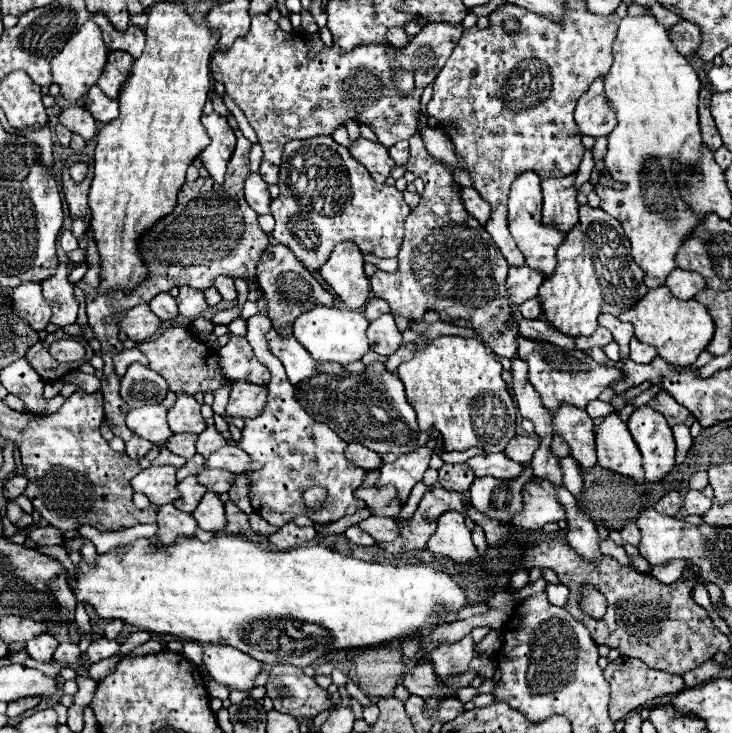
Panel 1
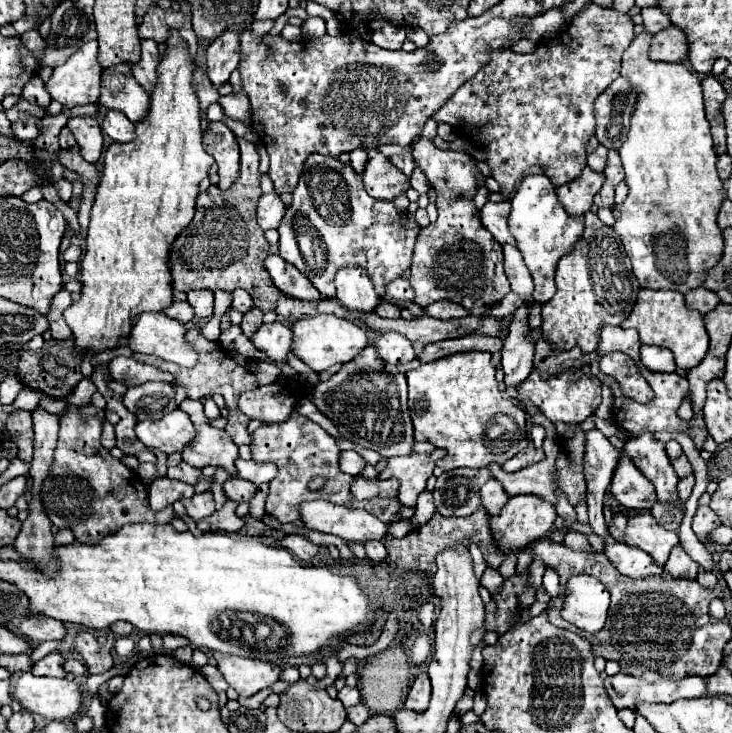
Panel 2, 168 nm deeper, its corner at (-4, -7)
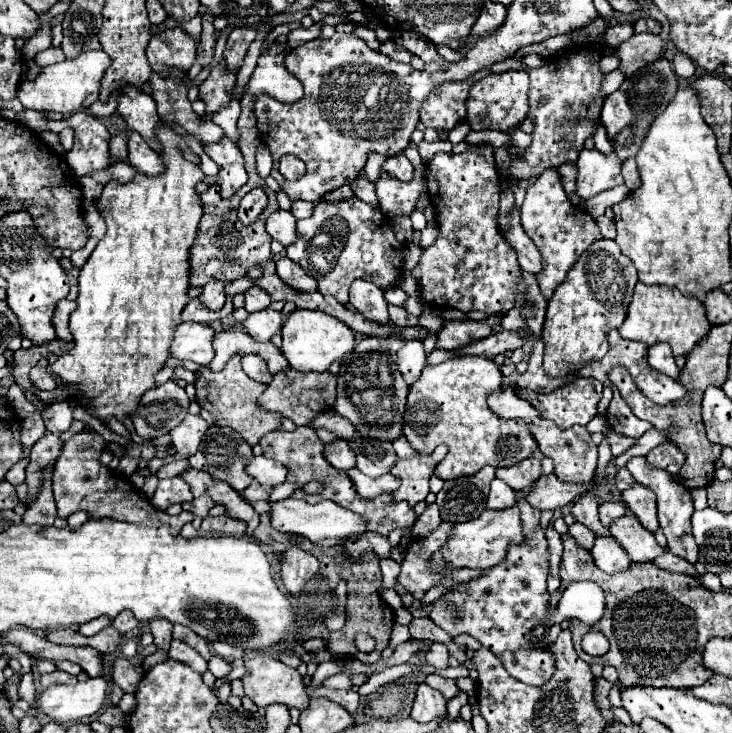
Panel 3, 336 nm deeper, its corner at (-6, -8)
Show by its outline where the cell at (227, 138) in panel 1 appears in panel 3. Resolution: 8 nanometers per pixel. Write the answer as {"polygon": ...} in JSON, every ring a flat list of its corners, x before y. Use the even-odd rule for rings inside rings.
{"polygon":[[223,136,219,142,205,144,205,152,219,166,219,182,217,184,221,188,221,196,231,198,247,182,243,154,239,152,237,144,231,142,227,136]]}

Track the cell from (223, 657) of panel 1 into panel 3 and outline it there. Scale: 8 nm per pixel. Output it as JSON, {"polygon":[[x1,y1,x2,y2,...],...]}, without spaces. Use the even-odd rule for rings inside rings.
{"polygon":[[255,656,243,662,245,666,245,674,241,678,245,694,257,704,257,706,269,706,269,704,285,704,285,706,295,706,299,710,303,710,309,704,309,696,303,690,303,678,295,668,285,666,281,660,275,660,271,656]]}

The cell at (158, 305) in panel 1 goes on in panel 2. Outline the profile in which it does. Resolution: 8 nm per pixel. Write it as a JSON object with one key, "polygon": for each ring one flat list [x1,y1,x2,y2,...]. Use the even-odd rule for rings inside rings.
{"polygon":[[183,301,183,303,173,303,173,307,169,307,169,309,165,309,165,313,169,315,169,317,177,317,177,321,181,321,181,323,189,323,195,315,193,315,193,307,187,303,187,301]]}

